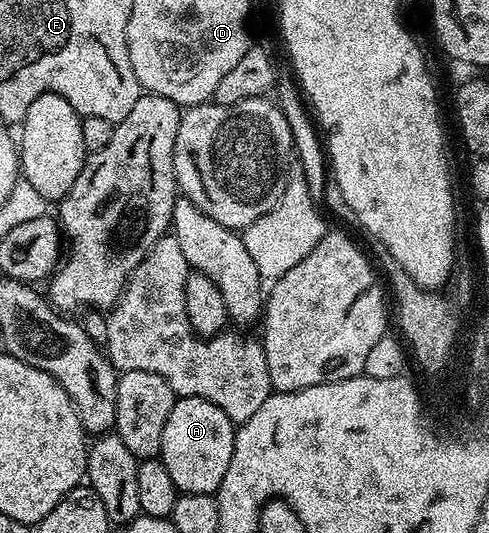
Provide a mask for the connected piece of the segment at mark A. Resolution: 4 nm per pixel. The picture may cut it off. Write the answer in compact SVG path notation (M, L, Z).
M177 398L171 408L171 416L167 416L167 424L163 424L163 444L161 445L161 463L167 468L171 480L175 480L175 488L182 494L216 495L223 475L227 472L227 464L231 464L231 452L235 444L235 424L211 400L206 398Z

